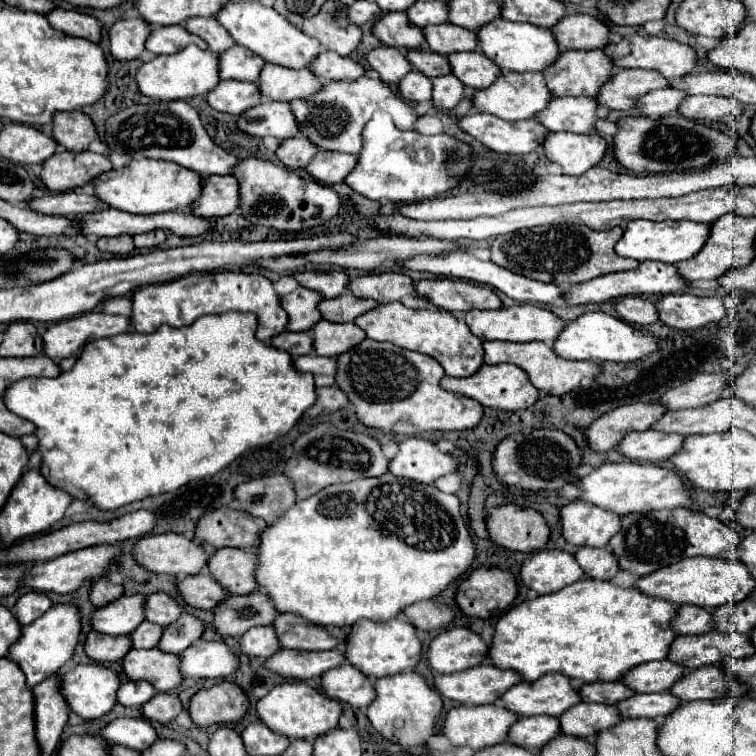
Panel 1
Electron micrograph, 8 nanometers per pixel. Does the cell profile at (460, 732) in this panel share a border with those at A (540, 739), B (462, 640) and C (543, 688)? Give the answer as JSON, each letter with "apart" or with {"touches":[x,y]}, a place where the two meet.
{"A":{"touches":[512,727]},"B":"apart","C":{"touches":[509,709]}}

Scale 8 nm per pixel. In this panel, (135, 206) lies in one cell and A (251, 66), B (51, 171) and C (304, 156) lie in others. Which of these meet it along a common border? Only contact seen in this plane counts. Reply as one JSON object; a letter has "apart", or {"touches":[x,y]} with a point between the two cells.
{"A":"apart","B":{"touches":[101,174]},"C":"apart"}

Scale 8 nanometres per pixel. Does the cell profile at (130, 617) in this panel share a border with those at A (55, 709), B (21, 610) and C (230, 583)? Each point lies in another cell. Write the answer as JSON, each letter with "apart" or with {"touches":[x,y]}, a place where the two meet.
{"A":"apart","B":"apart","C":"apart"}

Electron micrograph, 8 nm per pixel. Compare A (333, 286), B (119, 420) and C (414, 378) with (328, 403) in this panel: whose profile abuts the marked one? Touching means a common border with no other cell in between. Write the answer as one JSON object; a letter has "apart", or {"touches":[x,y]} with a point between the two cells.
{"A":"apart","B":{"touches":[312,404]},"C":{"touches":[343,392]}}

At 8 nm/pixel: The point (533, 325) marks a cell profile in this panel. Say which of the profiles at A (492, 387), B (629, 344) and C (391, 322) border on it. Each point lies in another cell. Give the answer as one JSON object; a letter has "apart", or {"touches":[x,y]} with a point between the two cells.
{"A":"apart","B":{"touches":[558,333]},"C":{"touches":[470,330]}}

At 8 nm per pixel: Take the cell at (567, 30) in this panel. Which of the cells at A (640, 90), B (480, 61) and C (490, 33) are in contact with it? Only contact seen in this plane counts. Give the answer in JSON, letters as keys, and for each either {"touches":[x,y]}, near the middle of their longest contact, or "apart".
{"A":"apart","B":"apart","C":{"touches":[556,38]}}

